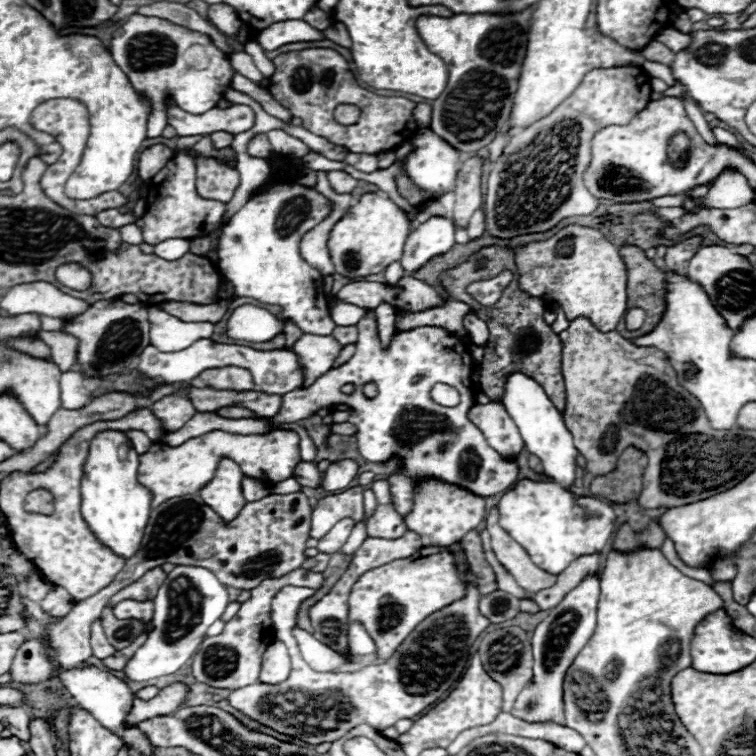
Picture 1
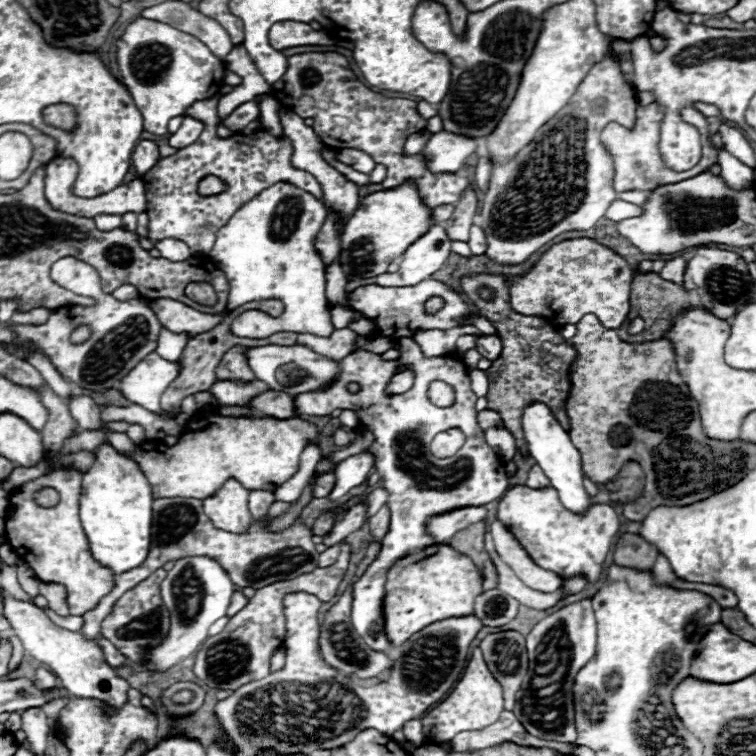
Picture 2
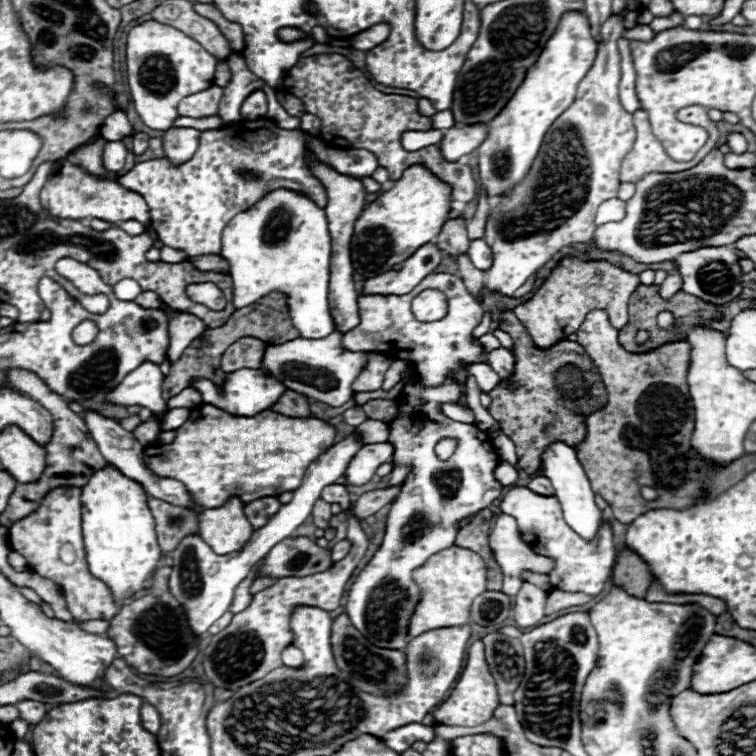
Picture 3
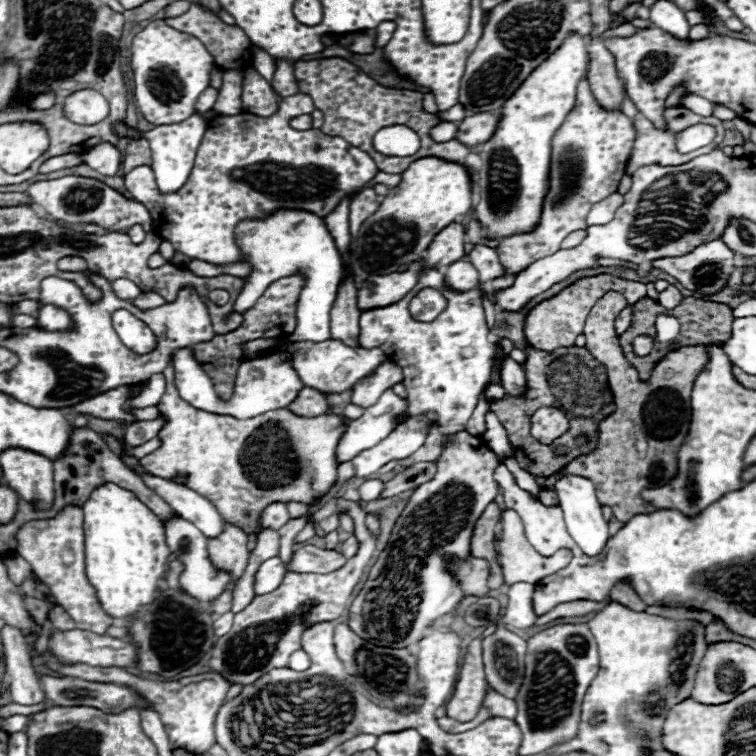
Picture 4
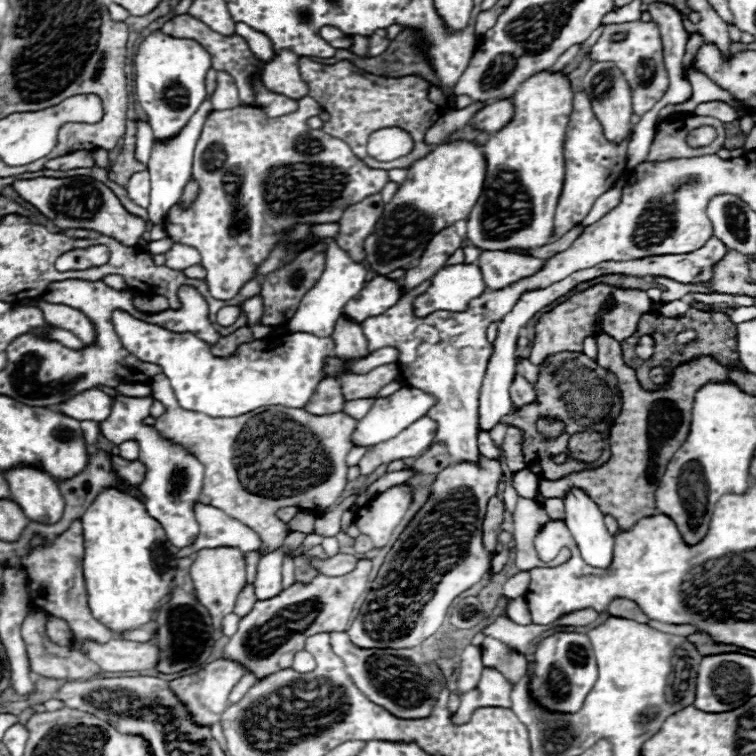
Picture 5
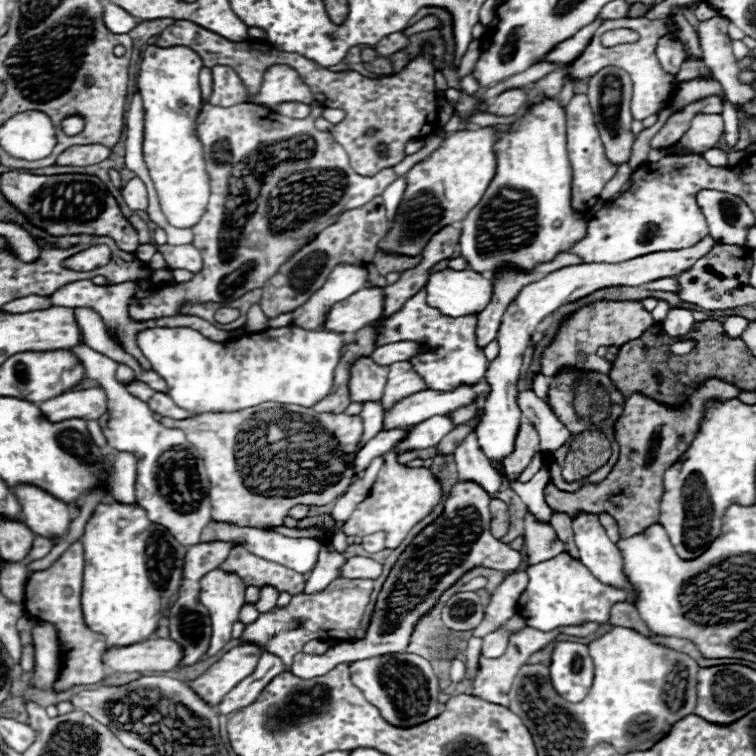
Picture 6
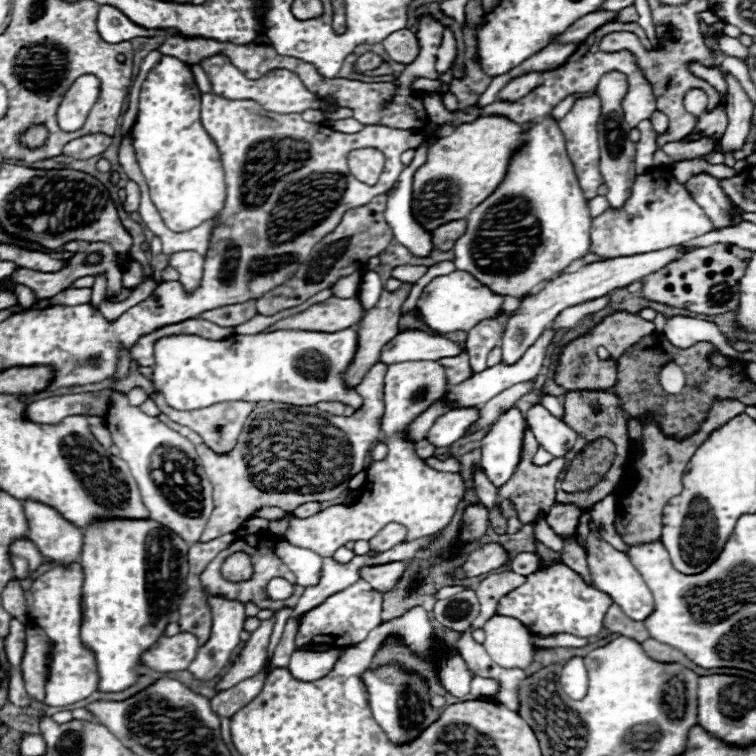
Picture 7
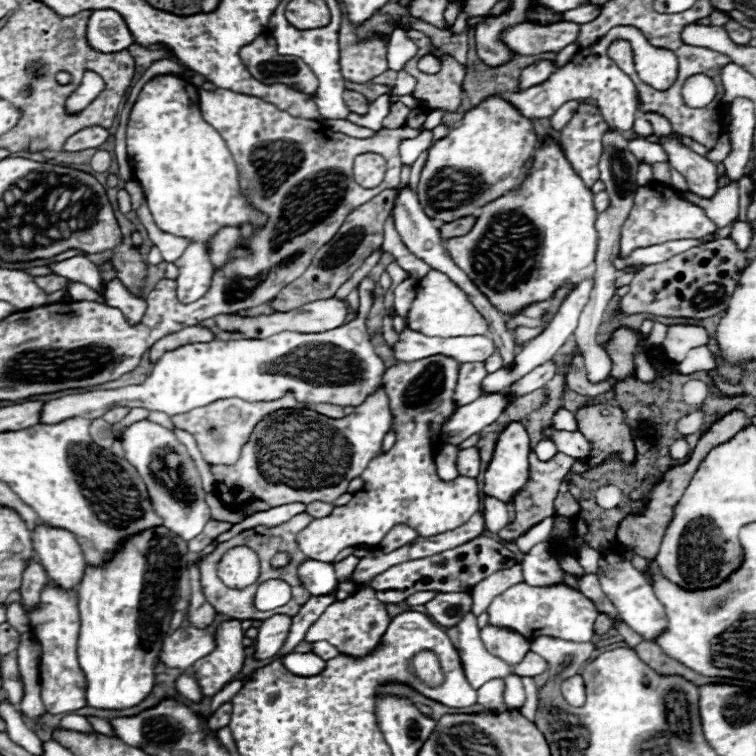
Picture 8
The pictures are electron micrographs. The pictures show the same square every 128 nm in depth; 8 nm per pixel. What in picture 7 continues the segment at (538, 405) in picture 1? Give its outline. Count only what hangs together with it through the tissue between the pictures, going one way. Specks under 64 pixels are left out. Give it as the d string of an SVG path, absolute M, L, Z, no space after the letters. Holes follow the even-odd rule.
M582 514L580 524L578 524L578 534L586 542L588 568L590 568L590 574L592 574L592 580L594 580L596 588L606 592L612 598L612 602L618 604L624 610L624 614L628 614L628 618L632 618L636 622L644 622L654 612L654 598L652 598L646 582L638 574L638 570L632 566L630 558L624 552L618 552L616 548L612 548L608 542L604 542L600 538L590 514Z

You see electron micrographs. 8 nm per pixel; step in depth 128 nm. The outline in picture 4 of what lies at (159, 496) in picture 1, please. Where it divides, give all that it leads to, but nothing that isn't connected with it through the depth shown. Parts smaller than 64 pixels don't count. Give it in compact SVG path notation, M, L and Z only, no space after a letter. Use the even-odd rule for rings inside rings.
M168 366L164 370L166 376L166 392L158 404L160 414L166 418L166 424L160 428L160 442L162 446L154 450L152 454L144 456L138 460L144 472L160 478L172 478L180 472L190 472L188 486L198 492L200 496L208 498L220 514L232 522L234 526L240 526L246 534L256 534L256 548L250 554L250 562L238 580L234 594L232 594L232 612L244 610L252 600L254 600L254 574L258 566L278 554L278 544L280 544L280 534L276 530L264 530L260 528L260 514L264 512L264 506L270 506L272 502L304 502L304 504L318 504L332 484L338 478L338 460L336 460L336 446L346 432L348 424L342 416L338 414L322 414L316 417L302 417L292 414L288 408L286 410L270 410L268 414L260 414L256 418L224 418L216 414L208 414L202 410L196 410L188 406L180 396L176 386L172 384L174 370Z

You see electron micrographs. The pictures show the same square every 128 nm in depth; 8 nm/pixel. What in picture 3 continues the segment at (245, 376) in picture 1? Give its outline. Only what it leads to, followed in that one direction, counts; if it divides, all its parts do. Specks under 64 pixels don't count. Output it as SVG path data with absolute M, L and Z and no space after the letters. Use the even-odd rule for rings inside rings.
M240 338L234 342L222 356L222 370L234 372L238 368L260 368L260 362L264 358L266 342L256 338Z

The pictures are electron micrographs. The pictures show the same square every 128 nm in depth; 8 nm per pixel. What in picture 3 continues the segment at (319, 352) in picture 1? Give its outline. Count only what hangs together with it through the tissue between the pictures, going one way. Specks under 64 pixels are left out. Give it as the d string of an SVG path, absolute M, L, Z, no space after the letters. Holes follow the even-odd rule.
M432 272L420 286L416 286L412 292L404 296L358 296L358 310L360 310L360 324L356 330L350 330L342 336L344 348L352 352L384 352L386 356L398 360L402 358L412 372L422 380L426 388L434 388L446 382L446 378L452 374L454 380L460 386L460 402L458 406L468 406L466 400L466 378L468 368L464 364L476 364L476 362L488 362L488 354L482 350L482 344L478 340L472 340L474 328L480 324L480 304L470 296L470 292L464 288L464 282L458 276L444 274L444 272ZM424 288L436 288L446 294L448 298L448 314L438 322L418 322L410 310L412 300L424 290Z

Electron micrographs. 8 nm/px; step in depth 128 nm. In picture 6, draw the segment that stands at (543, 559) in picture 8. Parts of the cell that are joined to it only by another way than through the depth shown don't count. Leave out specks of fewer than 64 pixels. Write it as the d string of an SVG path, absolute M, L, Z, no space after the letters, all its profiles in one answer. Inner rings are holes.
M458 482L446 502L444 502L444 514L430 526L426 526L406 548L406 552L398 558L394 568L390 570L378 598L376 598L376 610L374 620L366 632L364 640L352 640L352 642L340 642L338 646L328 648L326 654L296 654L290 672L298 678L310 680L316 676L324 676L330 670L334 670L338 664L350 664L356 660L372 658L372 656L384 656L384 654L396 654L404 652L414 628L414 622L434 606L438 596L452 586L466 570L474 566L486 566L502 572L518 570L524 562L524 556L518 550L512 550L508 544L502 544L496 540L490 532L490 496L474 482Z

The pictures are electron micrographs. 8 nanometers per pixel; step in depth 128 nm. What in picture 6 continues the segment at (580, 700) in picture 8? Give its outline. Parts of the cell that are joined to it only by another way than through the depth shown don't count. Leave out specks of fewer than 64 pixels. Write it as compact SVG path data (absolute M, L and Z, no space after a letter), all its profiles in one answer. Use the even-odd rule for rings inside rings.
M558 642L552 652L550 678L556 692L568 702L584 700L594 678L588 646L578 642Z

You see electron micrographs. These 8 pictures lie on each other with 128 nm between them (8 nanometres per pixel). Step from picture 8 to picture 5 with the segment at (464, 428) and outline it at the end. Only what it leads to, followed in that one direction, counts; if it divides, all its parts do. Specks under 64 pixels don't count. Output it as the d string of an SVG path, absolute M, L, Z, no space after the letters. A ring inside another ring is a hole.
M424 416L416 420L412 426L402 430L396 438L382 442L380 446L368 448L364 458L360 460L360 474L368 476L374 472L380 464L388 464L394 460L404 460L404 458L416 458L420 456L434 440L436 436L436 422L432 418Z

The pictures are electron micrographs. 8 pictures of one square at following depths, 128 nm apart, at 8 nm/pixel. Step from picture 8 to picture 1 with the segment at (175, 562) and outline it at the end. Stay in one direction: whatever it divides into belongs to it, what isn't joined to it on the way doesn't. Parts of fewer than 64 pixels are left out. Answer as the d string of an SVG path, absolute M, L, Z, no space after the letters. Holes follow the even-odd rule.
M98 432L90 444L90 454L82 476L82 516L92 534L120 558L128 560L140 548L144 528L152 510L152 492L138 482L138 452L124 432Z

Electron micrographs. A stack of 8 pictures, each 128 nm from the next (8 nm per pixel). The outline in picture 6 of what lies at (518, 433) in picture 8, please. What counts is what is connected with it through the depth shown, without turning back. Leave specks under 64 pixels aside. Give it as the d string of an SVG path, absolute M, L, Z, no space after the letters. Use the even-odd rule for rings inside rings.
M706 236L696 246L690 246L690 248L684 248L684 250L646 254L646 256L632 258L628 262L616 262L616 264L594 262L594 264L566 266L564 270L556 270L556 272L548 274L546 278L542 278L538 282L532 282L532 284L524 286L524 290L520 290L516 300L504 312L504 318L502 318L502 324L500 324L500 330L498 330L496 340L498 340L498 346L500 346L500 354L496 356L496 360L490 362L490 366L486 370L486 378L492 386L492 392L488 394L488 398L484 402L484 416L482 416L480 426L476 428L480 450L490 458L490 464L500 474L502 474L500 466L502 466L506 454L514 452L514 442L516 442L516 434L518 434L518 428L520 428L520 420L522 420L522 412L520 412L518 402L516 402L516 398L518 398L516 384L518 384L518 376L520 376L520 368L522 368L522 356L524 356L524 350L530 346L532 332L538 328L540 320L544 320L546 316L556 312L560 306L564 306L568 302L576 302L580 298L586 298L592 292L602 290L602 288L642 286L642 284L658 280L658 278L676 276L676 274L688 270L698 258L708 254L712 246L714 246L712 238Z

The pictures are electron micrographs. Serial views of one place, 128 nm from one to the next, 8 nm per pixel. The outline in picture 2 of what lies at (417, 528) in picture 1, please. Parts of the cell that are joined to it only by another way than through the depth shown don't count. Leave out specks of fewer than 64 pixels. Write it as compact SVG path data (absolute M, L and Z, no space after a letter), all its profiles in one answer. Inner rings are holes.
M468 506L462 510L454 510L450 514L434 516L428 522L428 532L436 538L438 544L450 544L452 536L480 520L486 518L486 508L484 506Z

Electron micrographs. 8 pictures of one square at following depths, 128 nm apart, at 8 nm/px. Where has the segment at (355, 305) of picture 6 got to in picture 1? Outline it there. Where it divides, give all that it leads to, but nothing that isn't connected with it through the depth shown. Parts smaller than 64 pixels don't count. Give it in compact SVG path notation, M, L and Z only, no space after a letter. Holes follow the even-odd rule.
M430 218L420 224L410 236L404 246L404 254L400 264L406 276L416 274L424 264L428 264L434 256L446 254L454 246L454 224L452 218Z

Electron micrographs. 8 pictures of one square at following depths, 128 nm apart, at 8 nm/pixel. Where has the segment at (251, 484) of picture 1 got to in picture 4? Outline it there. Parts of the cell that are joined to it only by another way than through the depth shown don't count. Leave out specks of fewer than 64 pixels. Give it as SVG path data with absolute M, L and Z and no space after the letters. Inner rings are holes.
M280 502L270 504L270 506L264 510L264 514L262 514L262 524L264 524L266 528L274 528L274 530L282 528L288 520L290 520L288 508L286 508L286 504L280 504Z

